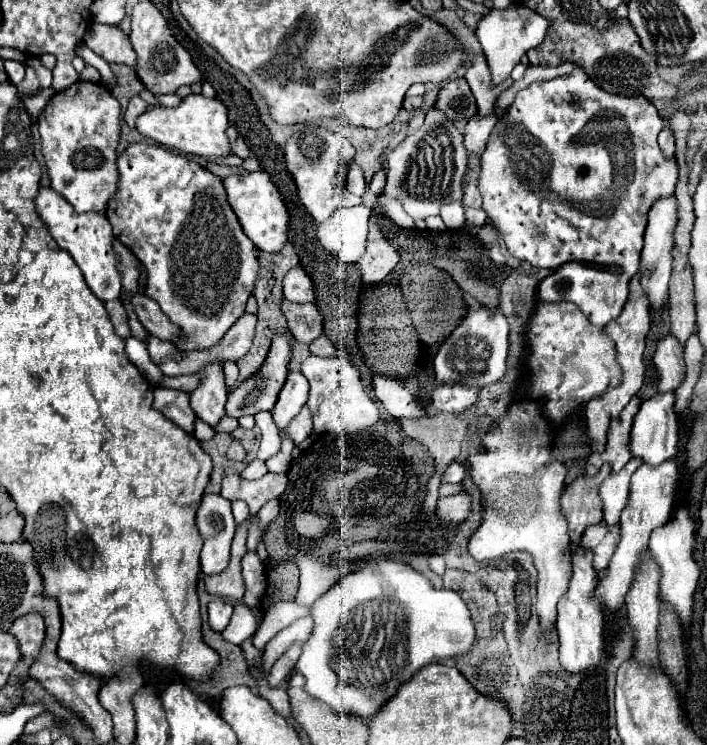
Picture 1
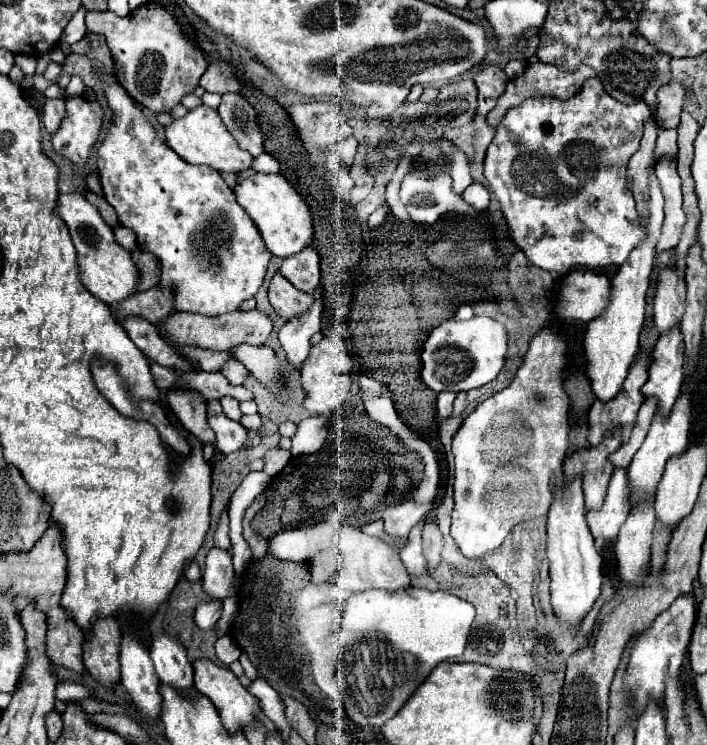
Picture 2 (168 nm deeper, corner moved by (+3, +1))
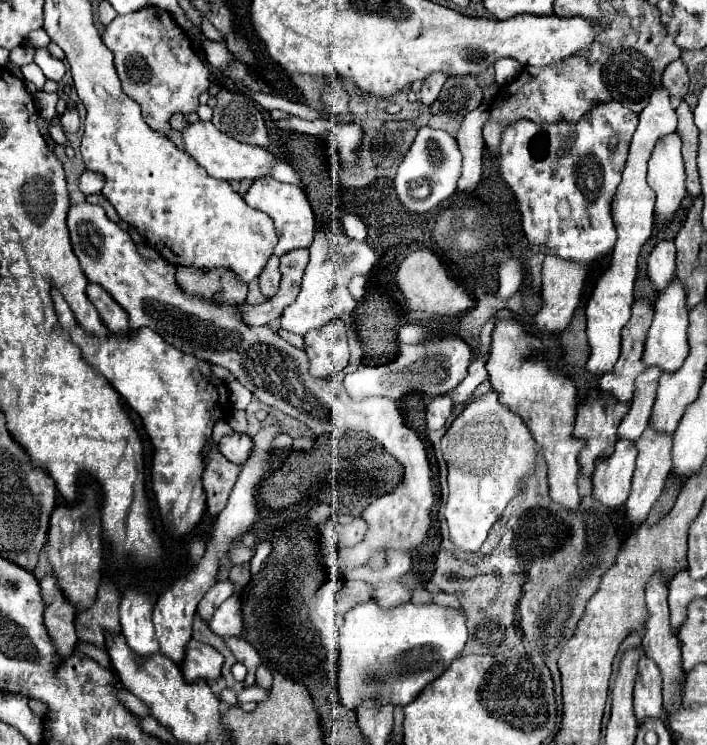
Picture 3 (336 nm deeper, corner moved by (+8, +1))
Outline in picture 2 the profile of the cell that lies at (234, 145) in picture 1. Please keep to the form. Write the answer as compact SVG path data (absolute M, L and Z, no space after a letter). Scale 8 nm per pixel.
M233 92L223 94L219 116L223 118L223 124L235 136L235 140L243 150L247 150L251 156L259 156L263 152L265 138L257 124L257 112L253 106L249 108L247 118L247 98Z

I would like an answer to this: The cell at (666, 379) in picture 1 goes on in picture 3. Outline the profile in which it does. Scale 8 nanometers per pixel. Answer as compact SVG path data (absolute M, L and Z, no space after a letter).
M662 240L654 246L648 258L648 278L658 294L676 278L676 248L672 240Z

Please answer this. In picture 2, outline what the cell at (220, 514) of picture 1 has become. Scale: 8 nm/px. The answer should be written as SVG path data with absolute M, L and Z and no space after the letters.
M211 548L205 560L203 592L213 600L225 600L237 594L235 570L231 564L231 554L221 548Z

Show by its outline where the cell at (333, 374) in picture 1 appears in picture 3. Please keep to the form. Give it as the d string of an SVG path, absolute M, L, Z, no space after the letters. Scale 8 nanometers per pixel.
M340 318L330 320L318 330L310 330L304 340L310 374L314 374L314 378L330 378L348 366L350 350L346 326Z

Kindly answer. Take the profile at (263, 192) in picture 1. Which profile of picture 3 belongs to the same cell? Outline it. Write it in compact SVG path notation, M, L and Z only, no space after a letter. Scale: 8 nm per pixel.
M266 176L266 178L258 178L252 182L248 192L244 194L244 200L248 206L258 208L260 212L264 212L272 218L272 222L276 226L276 234L278 234L278 244L274 248L276 256L282 256L296 248L308 248L312 244L312 240L314 240L314 212L312 212L308 198L300 186L278 182L270 176Z

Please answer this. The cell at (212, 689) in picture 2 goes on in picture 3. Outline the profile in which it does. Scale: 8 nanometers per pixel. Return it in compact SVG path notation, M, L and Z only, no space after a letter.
M190 640L186 648L186 660L182 664L182 674L186 682L196 682L196 680L216 680L222 676L222 664L224 658L208 644Z

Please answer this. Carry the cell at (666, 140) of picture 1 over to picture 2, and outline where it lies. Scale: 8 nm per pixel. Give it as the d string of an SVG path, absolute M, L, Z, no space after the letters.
M669 82L657 94L657 112L663 122L663 128L677 128L679 116L683 112L685 88L681 82Z

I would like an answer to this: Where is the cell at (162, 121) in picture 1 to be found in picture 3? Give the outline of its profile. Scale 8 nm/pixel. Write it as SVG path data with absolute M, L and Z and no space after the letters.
M198 120L194 124L188 124L182 130L182 144L184 144L184 152L198 166L202 166L210 176L220 178L220 180L244 180L244 178L254 180L254 178L268 176L270 162L274 158L274 154L268 152L266 148L242 144L234 138L228 138L218 128L214 128L212 122L202 122L202 120Z

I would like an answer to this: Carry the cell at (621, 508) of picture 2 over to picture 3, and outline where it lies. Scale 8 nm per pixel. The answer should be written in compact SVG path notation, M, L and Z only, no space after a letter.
M618 440L614 454L608 460L596 462L596 470L592 474L592 498L606 508L624 506L630 494L634 460L634 442Z

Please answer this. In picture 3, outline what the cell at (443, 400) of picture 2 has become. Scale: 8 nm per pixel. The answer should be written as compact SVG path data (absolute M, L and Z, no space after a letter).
M436 396L430 400L430 404L426 406L426 426L430 430L438 430L446 424L448 416L452 414L452 400L450 396Z

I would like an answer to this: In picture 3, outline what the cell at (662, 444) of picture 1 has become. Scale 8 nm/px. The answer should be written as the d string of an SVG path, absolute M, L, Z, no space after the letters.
M674 280L666 288L666 292L662 292L658 296L658 300L654 304L654 318L652 318L652 326L650 326L650 332L648 332L648 340L646 340L646 346L644 346L642 362L644 362L646 368L658 366L662 372L674 374L684 364L686 356L688 356L686 292L684 292L684 286L678 280Z

